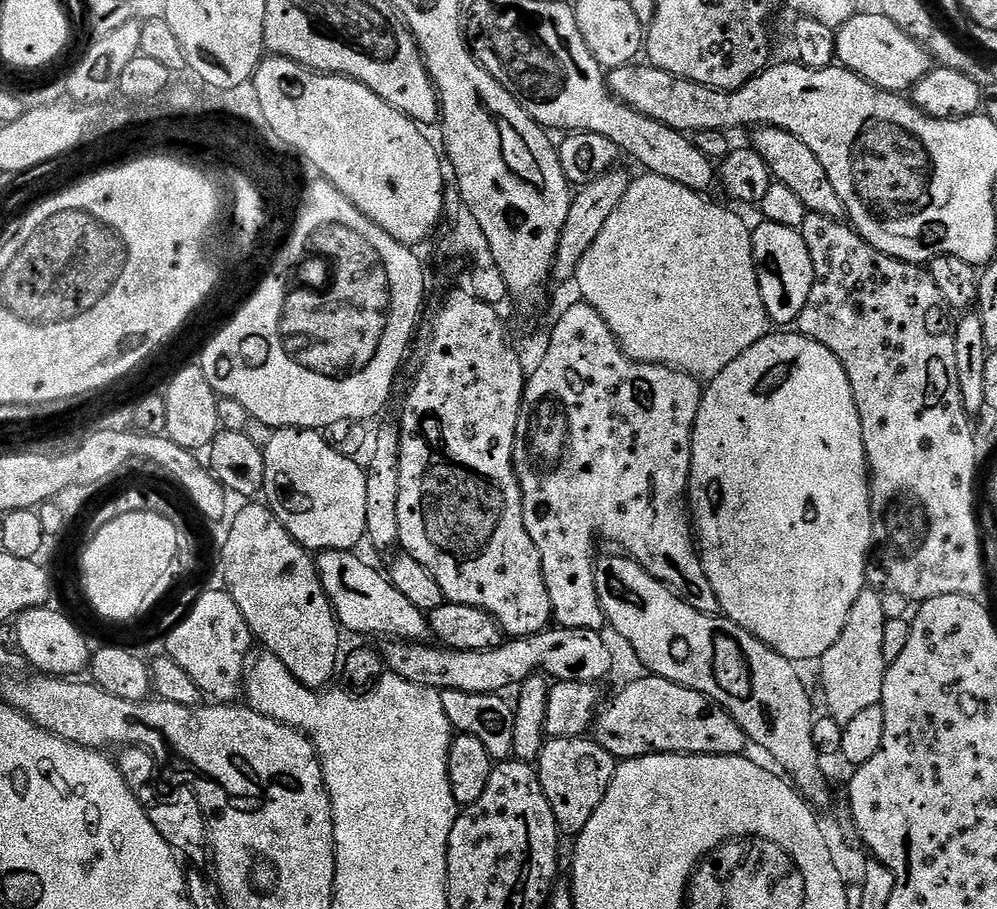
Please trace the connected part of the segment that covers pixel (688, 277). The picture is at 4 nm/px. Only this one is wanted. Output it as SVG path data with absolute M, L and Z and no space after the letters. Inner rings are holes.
M640 174L640 177L629 183L622 202L618 202L618 210L606 218L606 226L598 238L582 254L576 267L574 283L580 287L579 299L589 304L606 322L606 326L620 343L620 348L632 360L643 364L665 364L667 368L677 368L680 372L689 372L701 382L707 382L717 376L738 354L750 350L754 342L758 342L770 331L770 321L766 314L766 306L762 306L762 294L758 290L758 278L754 274L754 254L752 253L752 233L749 225L744 225L744 220L736 212L723 208L720 204L711 204L707 195L690 190L686 186L678 186L678 182L670 182L670 178Z

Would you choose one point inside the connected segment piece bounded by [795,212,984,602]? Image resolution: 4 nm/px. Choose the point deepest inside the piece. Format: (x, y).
(884, 319)

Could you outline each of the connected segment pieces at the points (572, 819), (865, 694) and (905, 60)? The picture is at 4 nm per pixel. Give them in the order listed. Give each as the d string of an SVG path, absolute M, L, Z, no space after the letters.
M557 736L545 743L538 757L540 785L550 802L550 810L554 810L556 826L565 837L579 836L586 822L590 822L614 778L617 763L616 757L592 738Z
M866 590L858 594L858 602L850 606L850 618L846 618L838 642L818 661L824 704L828 707L825 709L839 724L850 722L850 718L878 704L882 698L882 682L890 663L882 654L882 630L886 630L888 619L889 613L884 613L884 600L878 593Z
M875 11L851 16L836 35L835 59L883 92L907 93L933 67L926 50L918 46L902 29Z

